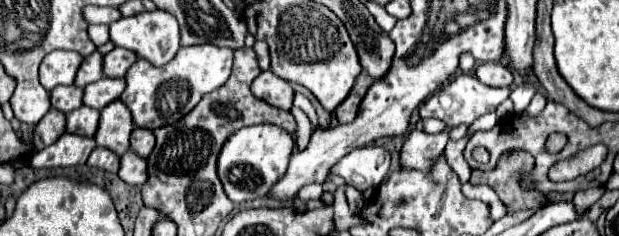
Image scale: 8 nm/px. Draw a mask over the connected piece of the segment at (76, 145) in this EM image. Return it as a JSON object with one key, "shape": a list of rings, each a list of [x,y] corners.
{"shape":[[[64,133],[54,145],[34,153],[30,157],[30,165],[34,169],[54,169],[84,165],[90,153],[94,151],[96,141],[92,137],[82,137],[74,133]]]}

